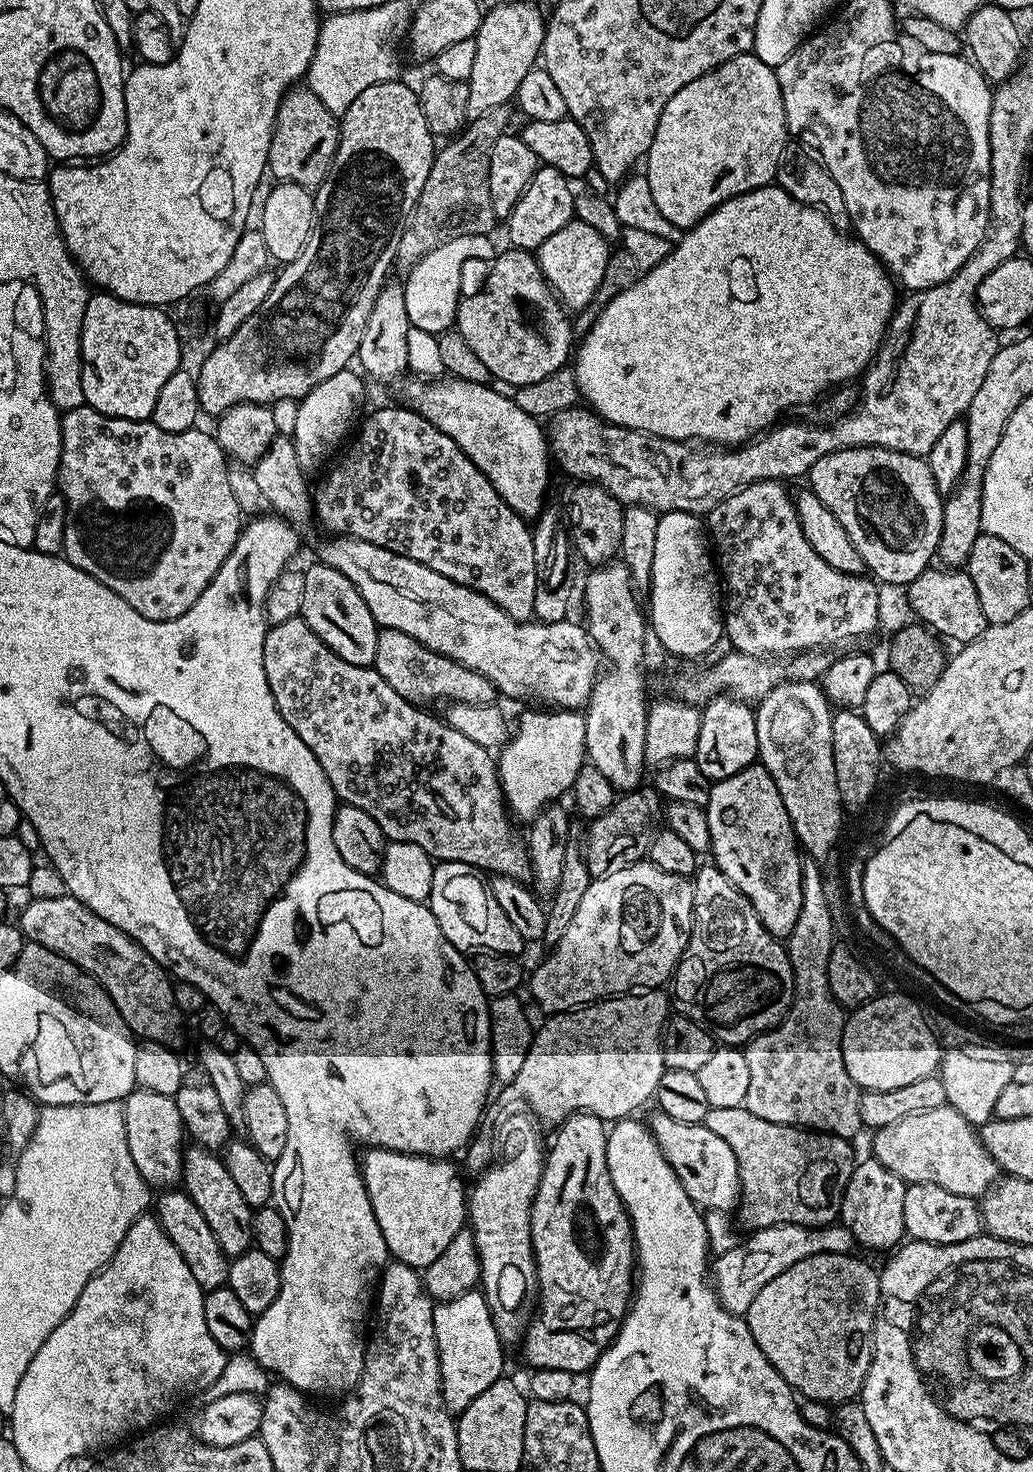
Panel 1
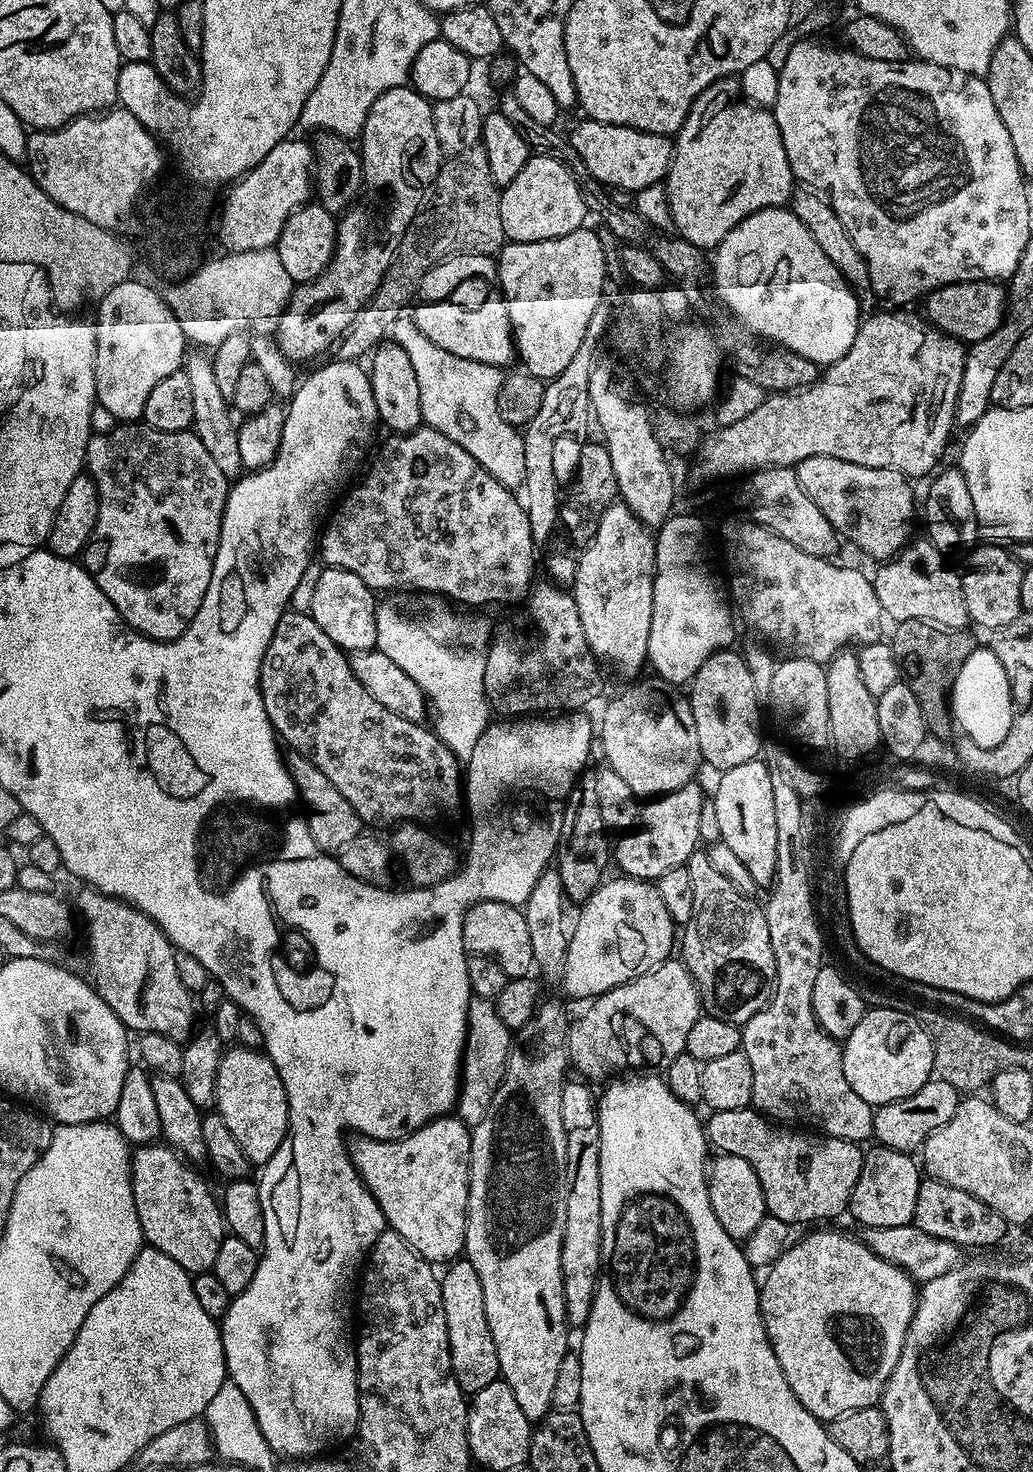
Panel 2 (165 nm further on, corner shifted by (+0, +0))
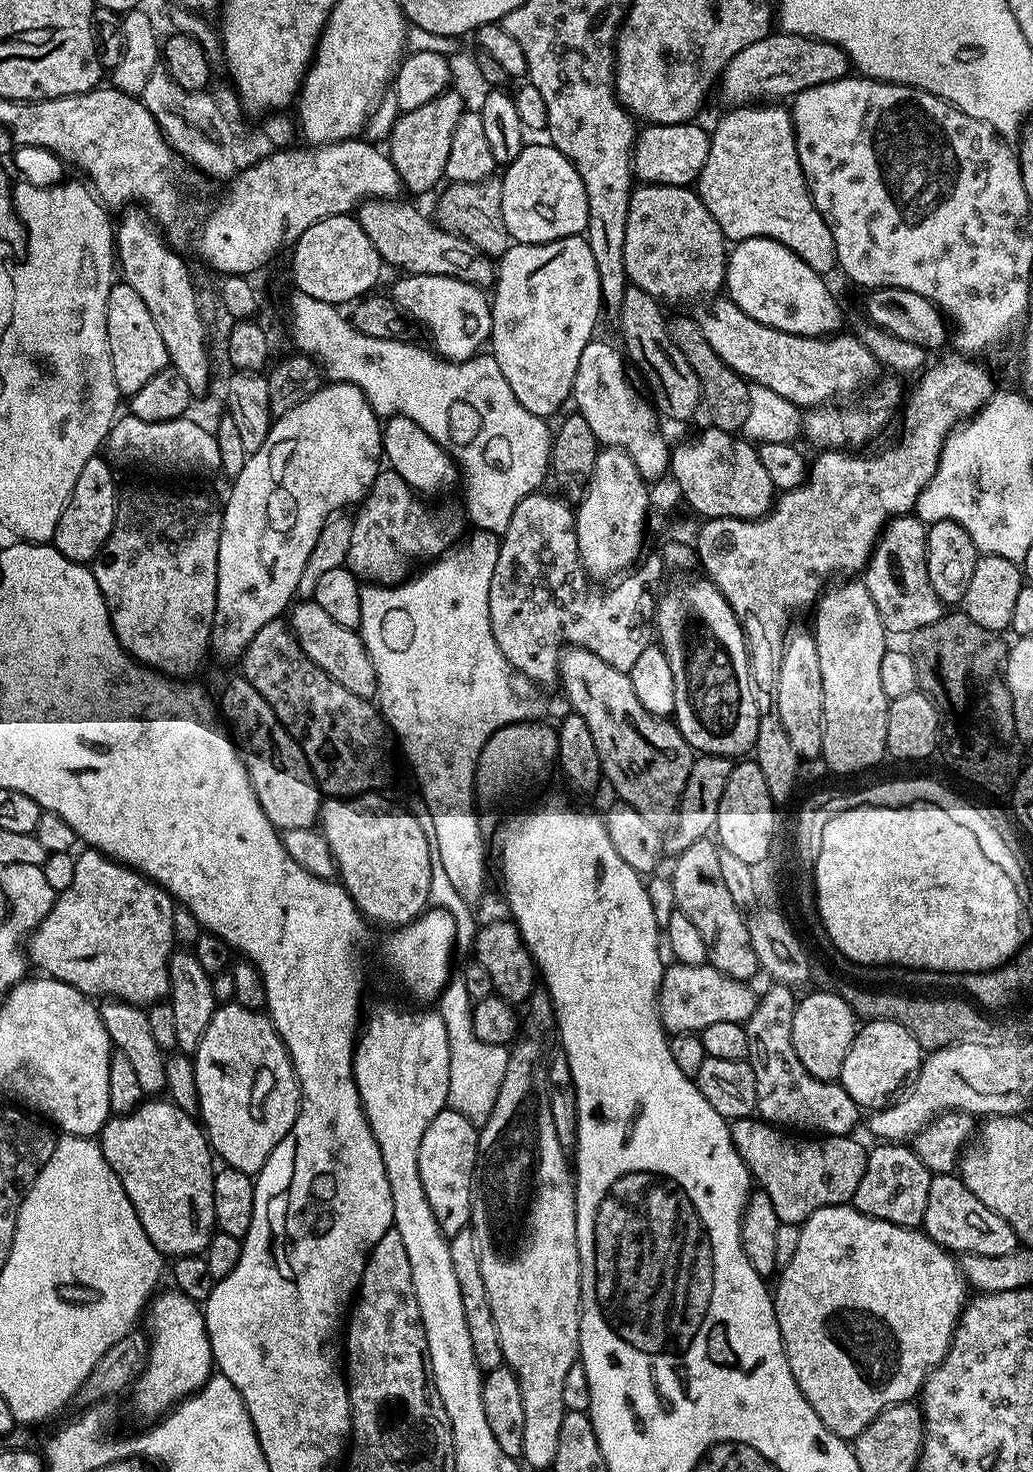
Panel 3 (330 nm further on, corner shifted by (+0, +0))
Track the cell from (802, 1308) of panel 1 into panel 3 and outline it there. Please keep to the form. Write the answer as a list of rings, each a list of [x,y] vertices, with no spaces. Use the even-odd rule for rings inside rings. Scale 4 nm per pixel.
[[[835,1204],[810,1214],[810,1218],[800,1225],[800,1237],[798,1246],[794,1250],[794,1258],[790,1258],[790,1262],[783,1265],[776,1282],[776,1288],[774,1284],[776,1317],[786,1358],[794,1374],[794,1382],[798,1382],[798,1390],[802,1390],[806,1402],[810,1402],[814,1414],[818,1414],[821,1422],[835,1436],[841,1436],[849,1442],[862,1434],[888,1407],[911,1401],[915,1397],[915,1392],[917,1395],[923,1389],[925,1380],[932,1375],[932,1369],[937,1368],[944,1361],[944,1355],[952,1345],[956,1323],[960,1320],[960,1313],[964,1311],[970,1296],[970,1285],[964,1279],[964,1270],[958,1263],[957,1257],[941,1244],[934,1243],[927,1232],[920,1228],[903,1228],[894,1222],[882,1222],[878,1218],[870,1218],[848,1204]]]

